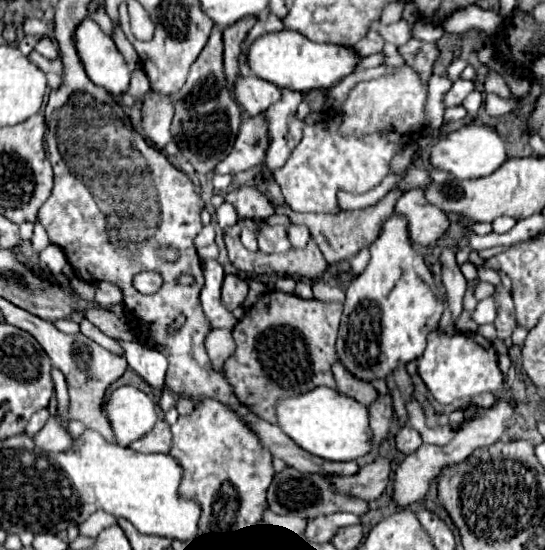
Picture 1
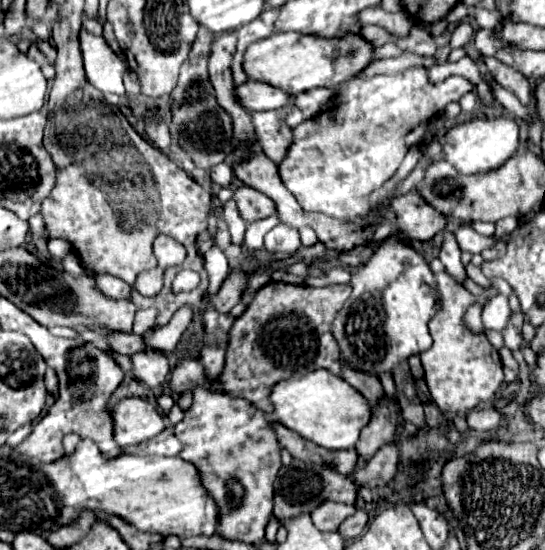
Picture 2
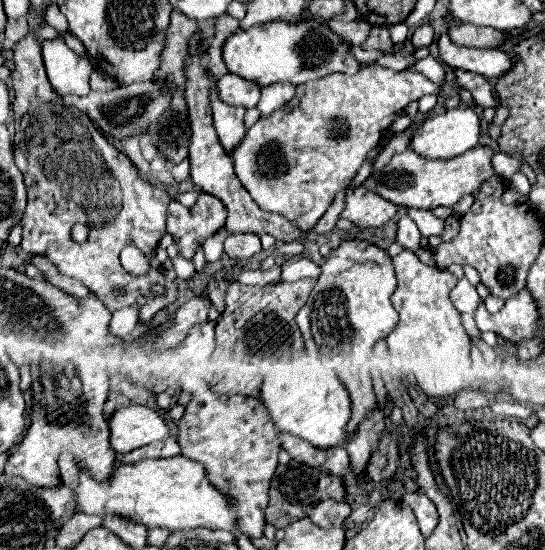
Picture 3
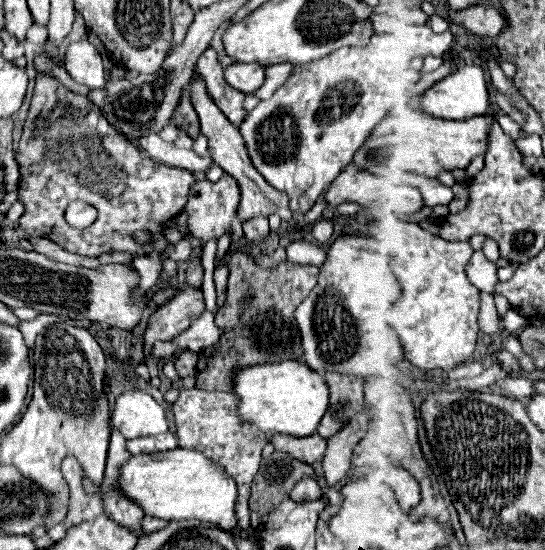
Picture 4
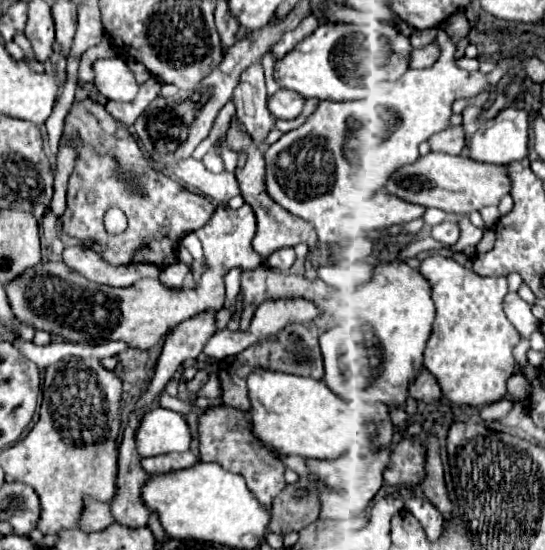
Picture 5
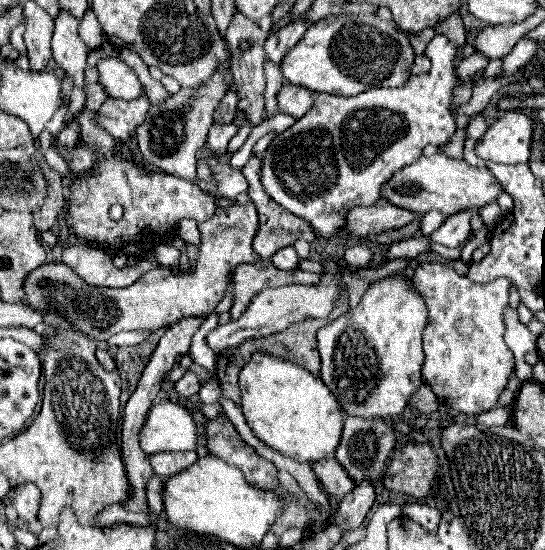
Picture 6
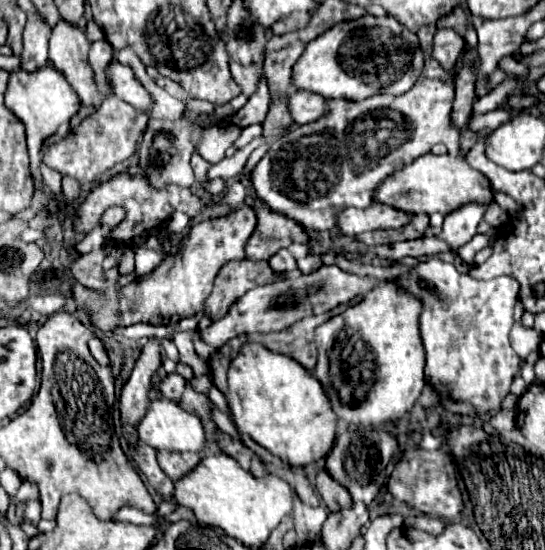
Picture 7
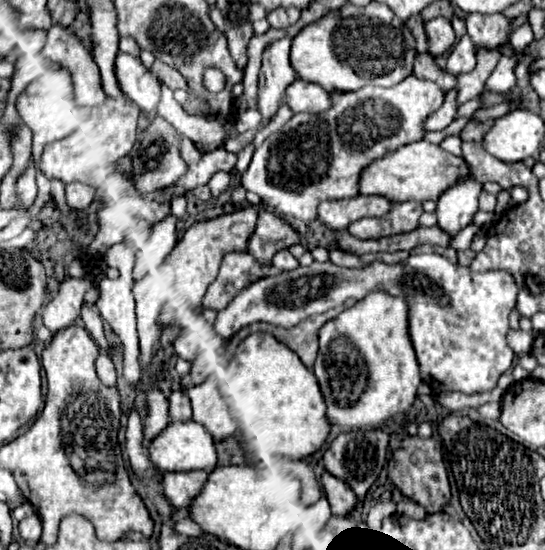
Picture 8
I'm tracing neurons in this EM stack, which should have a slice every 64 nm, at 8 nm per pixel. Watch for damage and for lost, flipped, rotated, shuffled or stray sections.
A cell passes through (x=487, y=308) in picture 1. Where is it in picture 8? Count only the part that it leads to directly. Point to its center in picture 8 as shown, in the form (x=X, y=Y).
(x=521, y=342)

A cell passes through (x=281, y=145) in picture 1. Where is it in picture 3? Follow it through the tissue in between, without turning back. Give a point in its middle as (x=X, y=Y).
(x=229, y=121)

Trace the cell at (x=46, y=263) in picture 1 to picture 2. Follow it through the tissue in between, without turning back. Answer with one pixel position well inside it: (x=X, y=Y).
(x=58, y=248)

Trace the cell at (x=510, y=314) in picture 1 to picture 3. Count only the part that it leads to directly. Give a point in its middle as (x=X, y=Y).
(x=520, y=318)

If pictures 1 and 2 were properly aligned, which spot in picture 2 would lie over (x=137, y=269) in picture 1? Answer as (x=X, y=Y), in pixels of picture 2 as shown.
(x=139, y=269)

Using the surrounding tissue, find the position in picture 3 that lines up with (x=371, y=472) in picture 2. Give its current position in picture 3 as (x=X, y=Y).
(x=365, y=468)

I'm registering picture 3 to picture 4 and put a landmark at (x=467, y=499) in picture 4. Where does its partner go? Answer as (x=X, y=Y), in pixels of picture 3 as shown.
(x=478, y=519)

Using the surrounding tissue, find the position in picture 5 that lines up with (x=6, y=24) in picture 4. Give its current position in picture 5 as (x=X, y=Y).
(x=27, y=31)

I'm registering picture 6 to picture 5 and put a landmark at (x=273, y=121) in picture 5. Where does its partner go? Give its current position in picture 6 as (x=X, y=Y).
(x=274, y=115)

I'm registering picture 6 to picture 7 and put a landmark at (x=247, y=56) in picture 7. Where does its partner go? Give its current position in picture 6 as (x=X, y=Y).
(x=245, y=48)

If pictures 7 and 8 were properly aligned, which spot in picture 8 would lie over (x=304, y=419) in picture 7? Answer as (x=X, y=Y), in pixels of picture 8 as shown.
(x=305, y=415)

